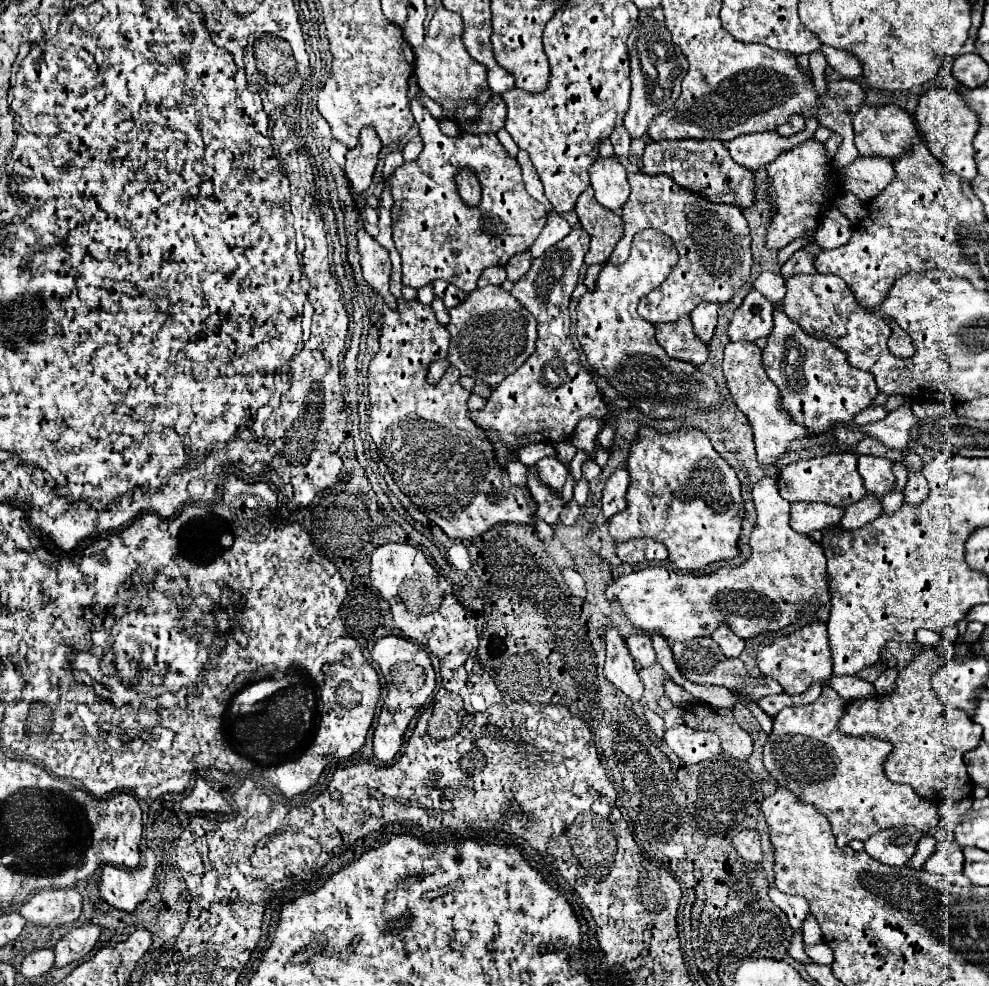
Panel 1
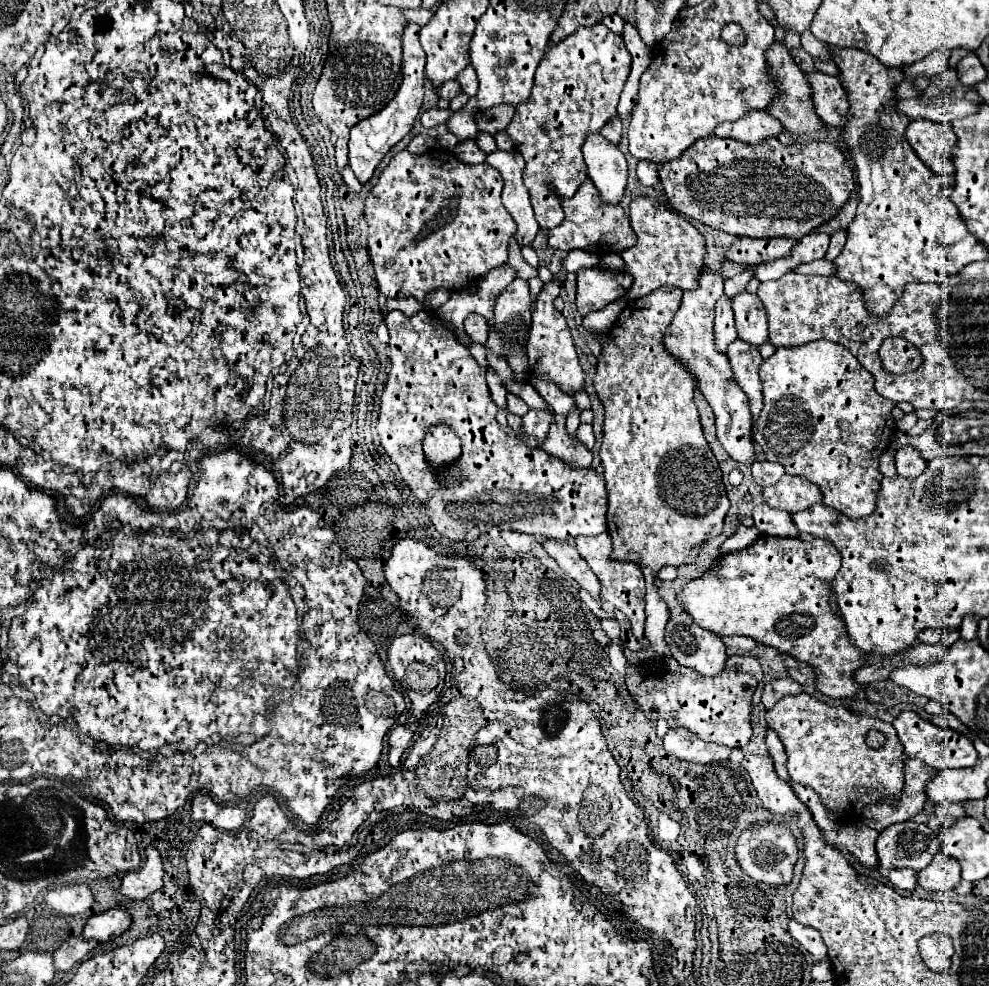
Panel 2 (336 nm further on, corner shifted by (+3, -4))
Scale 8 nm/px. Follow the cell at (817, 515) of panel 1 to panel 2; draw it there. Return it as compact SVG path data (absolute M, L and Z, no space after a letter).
M767 504L755 506L753 520L755 520L755 528L767 536L789 536L789 538L793 538L799 534L789 512L769 508Z

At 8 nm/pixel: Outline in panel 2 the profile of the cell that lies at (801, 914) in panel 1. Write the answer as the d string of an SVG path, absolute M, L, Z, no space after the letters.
M791 920L791 922L789 922L789 934L791 934L809 954L813 954L813 958L815 958L817 962L827 960L827 948L825 948L825 944L823 944L823 940L821 940L821 936L819 936L819 932L817 932L815 928L803 926L803 924Z

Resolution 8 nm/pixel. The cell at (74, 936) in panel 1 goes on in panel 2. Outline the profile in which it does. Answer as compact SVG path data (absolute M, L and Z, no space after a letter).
M113 908L101 914L95 914L87 920L85 930L83 930L83 938L85 940L101 940L101 944L109 942L111 938L121 936L131 924L131 916L127 910L121 908Z

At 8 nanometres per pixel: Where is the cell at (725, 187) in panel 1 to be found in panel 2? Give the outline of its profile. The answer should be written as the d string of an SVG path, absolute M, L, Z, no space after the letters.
M717 136L701 138L693 146L689 146L681 158L663 164L659 168L659 178L667 202L675 210L703 222L705 226L723 230L733 236L749 236L749 238L785 236L799 240L801 236L813 232L821 224L833 220L857 190L855 172L851 170L839 146L831 142L785 146L777 138L763 140L761 144L755 146Z

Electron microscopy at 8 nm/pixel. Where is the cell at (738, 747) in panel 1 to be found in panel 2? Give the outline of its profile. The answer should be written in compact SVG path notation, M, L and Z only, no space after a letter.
M663 656L657 660L649 660L649 664L637 664L637 668L627 668L627 690L633 698L633 702L645 712L645 716L655 722L655 720L667 720L669 728L675 726L683 726L689 732L693 732L695 736L699 736L705 742L717 742L729 748L743 748L747 746L749 738L751 738L751 696L757 688L757 684L761 682L763 672L761 672L761 664L753 658L753 656L729 656L727 664L723 668L721 674L705 678L699 672L693 672L691 668L685 668L681 664L677 664L677 660L673 660L671 656Z

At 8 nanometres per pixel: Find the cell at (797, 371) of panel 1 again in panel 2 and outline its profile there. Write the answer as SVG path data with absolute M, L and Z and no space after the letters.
M817 340L797 348L777 348L773 356L763 360L759 376L765 404L753 428L753 440L765 454L765 460L783 464L789 476L803 476L817 484L825 506L837 508L849 518L871 516L883 480L879 456L889 448L889 436L893 436L889 418L895 408L895 402L875 392L873 374L867 372L849 350L829 340Z

